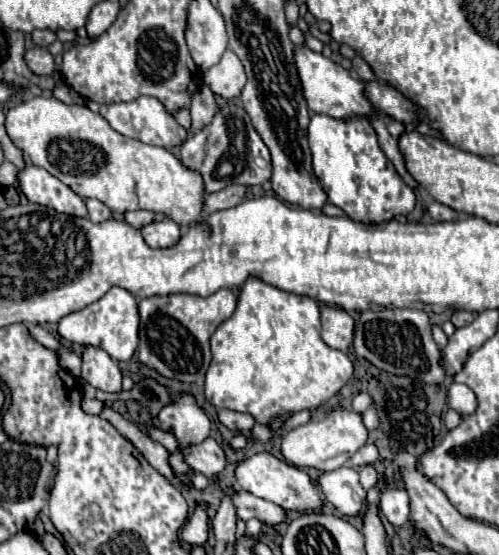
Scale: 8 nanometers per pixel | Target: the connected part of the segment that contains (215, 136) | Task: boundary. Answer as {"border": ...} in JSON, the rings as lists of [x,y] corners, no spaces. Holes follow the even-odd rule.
{"border":[[[223,105],[221,111],[213,117],[213,123],[204,131],[189,136],[180,146],[181,163],[201,173],[205,181],[205,193],[215,193],[227,185],[261,185],[271,177],[271,155],[259,133],[253,129],[251,119],[243,107]],[[233,147],[233,155],[229,155]]]}

